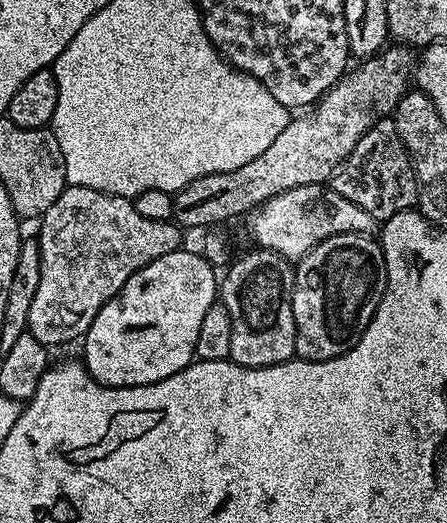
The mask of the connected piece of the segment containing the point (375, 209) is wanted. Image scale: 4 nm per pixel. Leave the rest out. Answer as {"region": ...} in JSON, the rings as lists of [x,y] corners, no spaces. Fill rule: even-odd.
{"region":[[[382,117],[356,141],[356,149],[334,173],[332,190],[340,193],[352,205],[360,205],[376,221],[392,219],[396,213],[409,211],[418,202],[418,183],[414,179],[414,166],[396,133],[393,118]]]}

